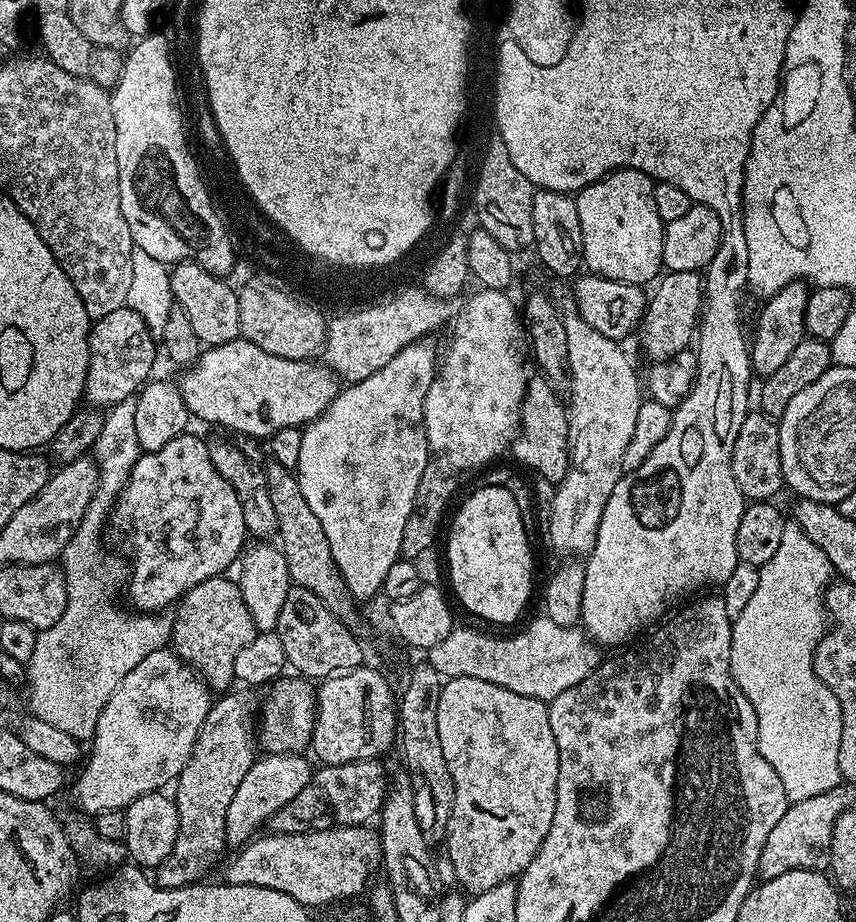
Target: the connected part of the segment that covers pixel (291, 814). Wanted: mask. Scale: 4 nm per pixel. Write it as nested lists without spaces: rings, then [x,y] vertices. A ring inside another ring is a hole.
[[[379,759],[359,760],[317,767],[310,782],[306,782],[306,786],[298,790],[298,795],[290,798],[290,802],[272,816],[271,831],[276,834],[302,834],[327,828],[345,828],[351,824],[367,825],[368,819],[371,816],[373,819],[383,808],[390,787],[390,776],[388,780],[380,763]]]

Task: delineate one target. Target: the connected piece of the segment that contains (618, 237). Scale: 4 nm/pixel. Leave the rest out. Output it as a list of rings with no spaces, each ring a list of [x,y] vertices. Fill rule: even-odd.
[[[620,168],[617,172],[604,177],[603,180],[583,185],[581,191],[575,193],[575,198],[578,206],[578,222],[582,222],[584,268],[589,273],[601,276],[604,280],[641,286],[648,286],[648,283],[651,285],[661,275],[664,268],[662,242],[665,226],[664,220],[658,218],[658,206],[654,206],[652,177],[633,168]]]

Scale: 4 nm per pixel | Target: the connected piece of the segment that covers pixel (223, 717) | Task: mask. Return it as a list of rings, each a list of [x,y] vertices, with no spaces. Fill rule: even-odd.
[[[229,691],[221,695],[213,703],[206,714],[206,722],[202,722],[202,730],[198,730],[198,738],[194,742],[194,750],[186,762],[184,769],[174,781],[174,799],[178,810],[178,838],[174,838],[174,850],[160,863],[154,872],[154,883],[158,888],[185,888],[188,884],[199,884],[216,862],[225,855],[228,839],[226,838],[226,810],[230,810],[230,802],[238,790],[242,778],[246,778],[246,770],[258,759],[258,752],[252,749],[252,723],[256,720],[256,700],[251,691]]]

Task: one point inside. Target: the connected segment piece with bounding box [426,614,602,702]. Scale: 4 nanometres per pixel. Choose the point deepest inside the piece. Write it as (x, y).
(542, 660)

